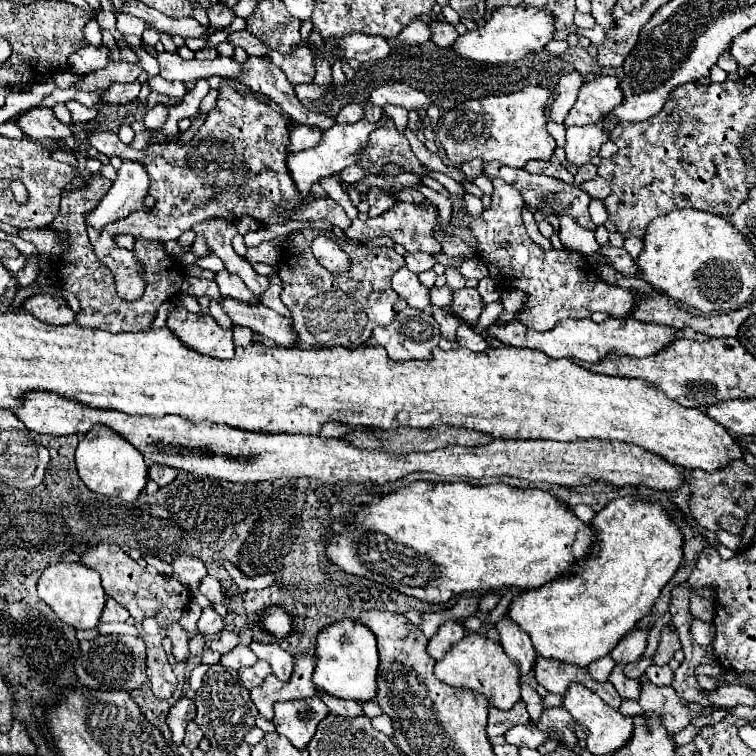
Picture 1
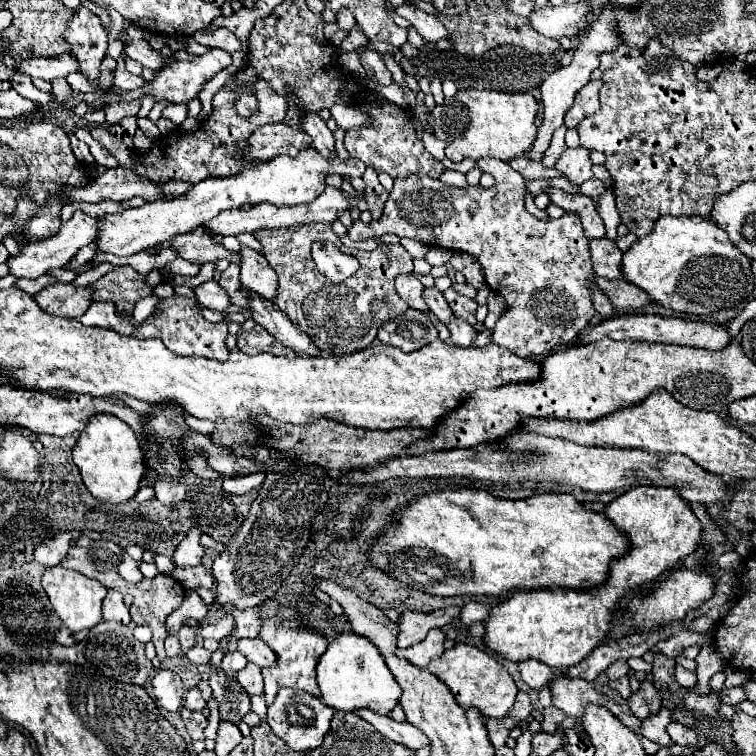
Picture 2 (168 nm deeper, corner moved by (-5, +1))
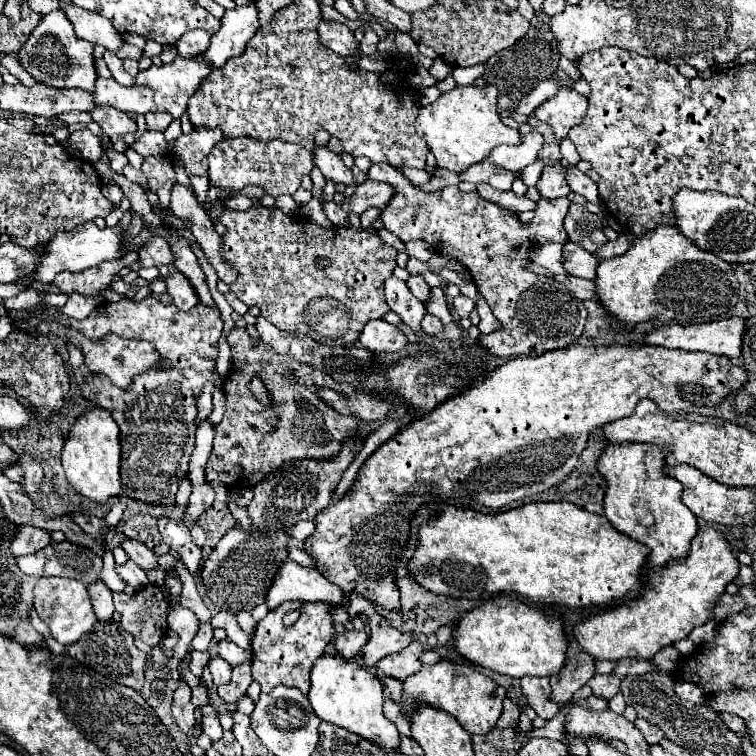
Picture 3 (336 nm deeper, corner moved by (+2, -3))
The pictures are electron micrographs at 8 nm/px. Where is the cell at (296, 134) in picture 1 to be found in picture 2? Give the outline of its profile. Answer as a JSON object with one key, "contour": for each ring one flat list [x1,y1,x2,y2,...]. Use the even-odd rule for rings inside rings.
{"contour":[[285,123,261,125,249,137,251,149,245,151,245,159,269,161,277,155,295,157,301,149,311,147,311,137,303,129,285,127]]}

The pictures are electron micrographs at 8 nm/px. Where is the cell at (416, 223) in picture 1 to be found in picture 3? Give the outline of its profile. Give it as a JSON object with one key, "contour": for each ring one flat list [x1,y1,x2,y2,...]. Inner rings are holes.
{"contour":[[372,163,368,177,390,183,396,189,396,197,380,213,384,229,400,237,404,243,410,239,426,241,436,253,446,253,460,261,472,275,478,293,486,299,492,313,504,325,500,331,480,335,480,341,496,357,518,357,562,349,582,335,586,309,572,291,554,281,526,269,530,263,530,251,534,245,550,241,566,243,564,217,570,201,562,199,540,199,536,217,530,223,522,223,516,213,498,207,492,201,482,199,478,193,462,193,458,187,444,187,436,193,424,193,414,187,398,169,386,163]]}

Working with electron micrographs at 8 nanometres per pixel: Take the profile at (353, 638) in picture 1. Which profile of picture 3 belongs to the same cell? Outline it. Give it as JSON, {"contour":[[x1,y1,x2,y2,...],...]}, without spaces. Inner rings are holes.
{"contour":[[322,655,316,659,310,675,310,691,308,699,314,709,314,713,332,725,344,727,350,733,356,733,374,745,382,747,386,753,396,753,400,745,400,733,396,725,392,725,384,713,382,713,382,703,384,703,384,685,376,681,376,677,360,667,354,661,348,661,338,655]]}

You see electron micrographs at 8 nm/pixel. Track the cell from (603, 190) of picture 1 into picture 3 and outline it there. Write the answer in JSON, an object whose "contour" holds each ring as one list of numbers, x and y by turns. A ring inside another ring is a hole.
{"contour":[[570,165,570,167,566,169,566,183,568,183,570,191,574,191,574,193,586,197,590,203,600,203,596,183,594,183,586,173,582,173,580,169,576,169,576,167]]}

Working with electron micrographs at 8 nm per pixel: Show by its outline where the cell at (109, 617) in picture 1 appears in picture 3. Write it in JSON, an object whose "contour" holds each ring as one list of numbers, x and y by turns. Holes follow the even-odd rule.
{"contour":[[96,581,96,583,88,585,88,593,90,593,90,601,92,601,92,607,94,607,98,621,112,619,112,613,114,613,112,591,102,581]]}

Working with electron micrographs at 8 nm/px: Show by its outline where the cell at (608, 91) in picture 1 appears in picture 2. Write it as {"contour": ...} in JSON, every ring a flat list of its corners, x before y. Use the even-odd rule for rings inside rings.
{"contour":[[589,81,577,95,573,107,565,113,565,125,577,127,587,115,599,111,599,89,603,87,603,81]]}

